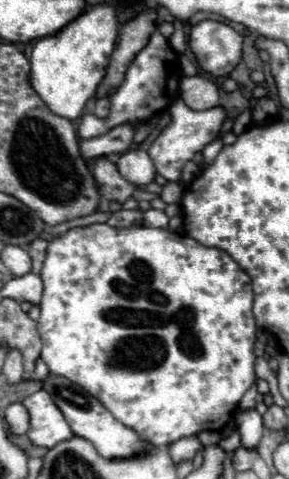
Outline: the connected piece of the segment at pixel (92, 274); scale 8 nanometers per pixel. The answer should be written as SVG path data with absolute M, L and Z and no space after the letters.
M92 224L84 228L70 228L62 236L48 242L46 258L42 264L40 278L44 282L44 292L40 300L40 318L38 332L42 338L42 360L48 364L50 372L80 384L86 392L96 396L116 420L124 426L132 428L142 440L154 446L168 446L180 438L194 436L202 432L204 426L212 426L214 430L222 430L222 426L236 414L238 402L244 392L254 384L254 340L256 340L256 324L252 316L252 284L250 276L222 250L202 246L192 240L188 234L178 234L168 228L148 228L148 226L130 226L130 228L114 228L108 224Z

